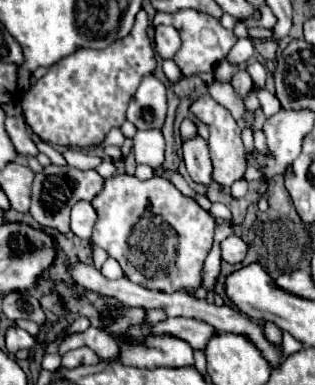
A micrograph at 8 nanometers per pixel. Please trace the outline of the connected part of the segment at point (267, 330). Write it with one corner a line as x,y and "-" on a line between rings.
266,321
262,329
266,339
269,339
271,343
275,343
275,345
281,345
281,329
277,329
275,323

